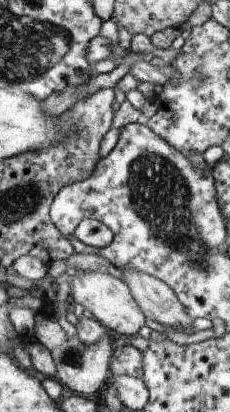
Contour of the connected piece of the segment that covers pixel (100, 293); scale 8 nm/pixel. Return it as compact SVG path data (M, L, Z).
M70 271L70 299L86 310L102 326L126 336L136 335L145 325L146 315L140 310L131 289L123 280L102 271Z

